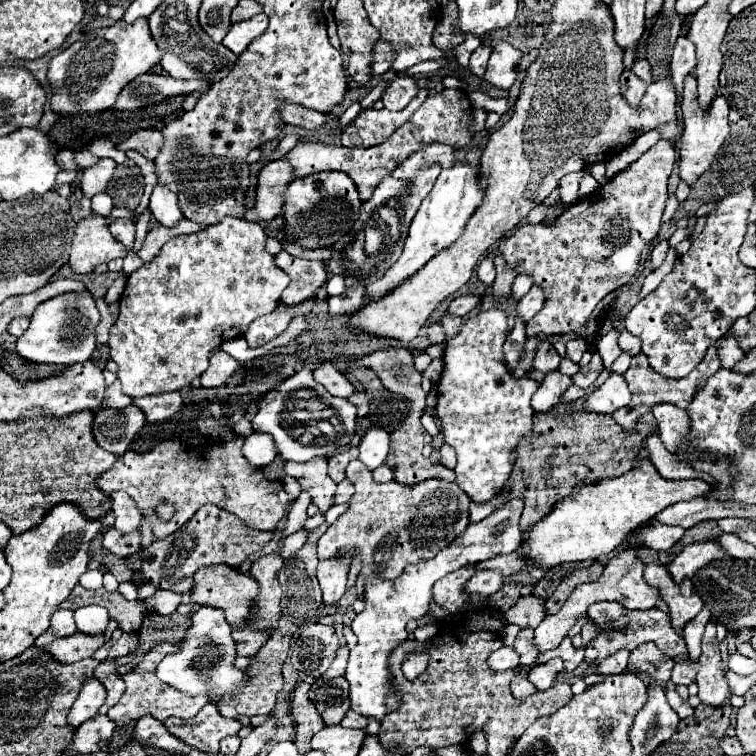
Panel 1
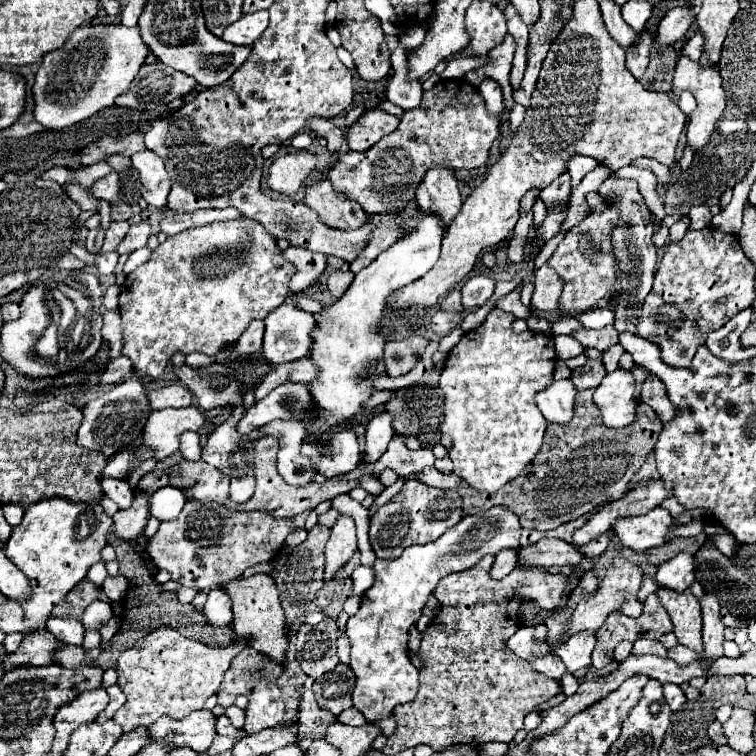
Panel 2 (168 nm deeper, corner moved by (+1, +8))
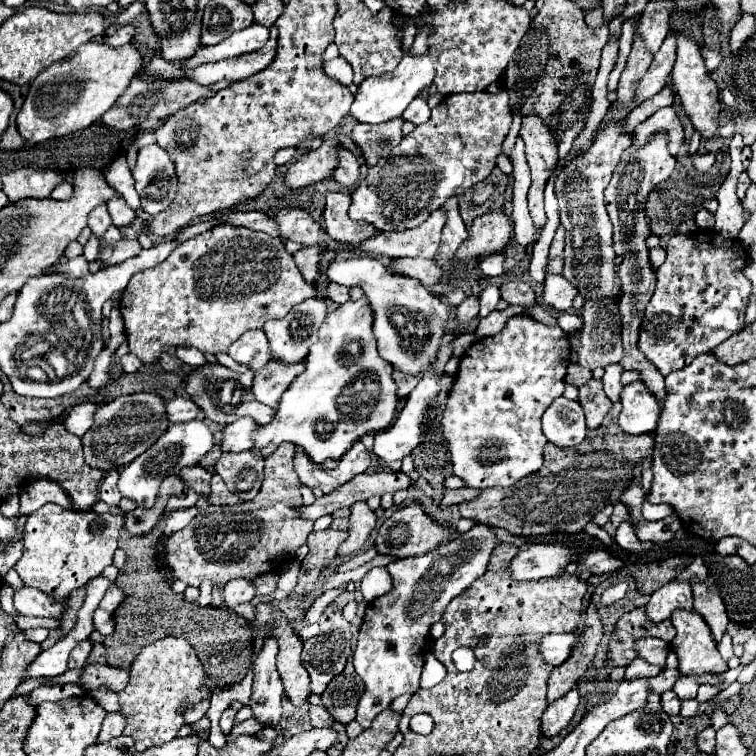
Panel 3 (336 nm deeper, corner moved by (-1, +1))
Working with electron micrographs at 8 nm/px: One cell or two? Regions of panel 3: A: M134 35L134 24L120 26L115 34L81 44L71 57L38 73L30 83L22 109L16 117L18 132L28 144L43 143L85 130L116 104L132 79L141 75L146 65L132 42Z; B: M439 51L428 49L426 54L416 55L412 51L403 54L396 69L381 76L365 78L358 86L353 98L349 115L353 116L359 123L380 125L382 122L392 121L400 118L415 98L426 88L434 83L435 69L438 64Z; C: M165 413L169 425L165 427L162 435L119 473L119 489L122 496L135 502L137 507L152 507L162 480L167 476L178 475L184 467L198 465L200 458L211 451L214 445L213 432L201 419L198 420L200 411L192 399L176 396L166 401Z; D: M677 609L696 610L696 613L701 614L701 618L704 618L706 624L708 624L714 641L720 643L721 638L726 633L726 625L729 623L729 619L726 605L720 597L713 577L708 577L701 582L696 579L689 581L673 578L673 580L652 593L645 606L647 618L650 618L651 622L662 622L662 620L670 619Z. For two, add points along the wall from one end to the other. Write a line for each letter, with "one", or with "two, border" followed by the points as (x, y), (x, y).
A: two, border (99, 39), (114, 46), (122, 45), (128, 41), (131, 42)
B: one
C: two, border (196, 417), (185, 421), (169, 423)
D: two, border (691, 581), (692, 595), (693, 608)

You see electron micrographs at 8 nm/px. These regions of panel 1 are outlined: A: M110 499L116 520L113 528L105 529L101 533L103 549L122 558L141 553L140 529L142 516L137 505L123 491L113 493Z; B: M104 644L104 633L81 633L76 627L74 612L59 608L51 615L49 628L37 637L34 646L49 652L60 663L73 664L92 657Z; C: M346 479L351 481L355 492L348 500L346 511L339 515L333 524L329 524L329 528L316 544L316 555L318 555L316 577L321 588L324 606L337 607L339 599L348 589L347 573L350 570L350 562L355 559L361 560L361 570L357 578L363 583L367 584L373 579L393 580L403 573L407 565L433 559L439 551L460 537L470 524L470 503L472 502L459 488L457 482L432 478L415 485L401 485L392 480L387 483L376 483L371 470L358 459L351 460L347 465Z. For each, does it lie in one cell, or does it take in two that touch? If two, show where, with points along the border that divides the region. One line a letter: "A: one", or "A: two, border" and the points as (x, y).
A: two, border (113, 528), (123, 534), (134, 530), (139, 531)
B: two, border (78, 630), (72, 634), (55, 638), (41, 647)
C: two, border (350, 561), (344, 555), (318, 562)

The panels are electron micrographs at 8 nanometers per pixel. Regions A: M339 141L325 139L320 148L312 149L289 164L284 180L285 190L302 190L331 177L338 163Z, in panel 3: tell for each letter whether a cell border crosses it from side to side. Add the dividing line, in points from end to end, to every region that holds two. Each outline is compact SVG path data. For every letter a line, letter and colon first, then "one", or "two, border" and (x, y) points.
A: one

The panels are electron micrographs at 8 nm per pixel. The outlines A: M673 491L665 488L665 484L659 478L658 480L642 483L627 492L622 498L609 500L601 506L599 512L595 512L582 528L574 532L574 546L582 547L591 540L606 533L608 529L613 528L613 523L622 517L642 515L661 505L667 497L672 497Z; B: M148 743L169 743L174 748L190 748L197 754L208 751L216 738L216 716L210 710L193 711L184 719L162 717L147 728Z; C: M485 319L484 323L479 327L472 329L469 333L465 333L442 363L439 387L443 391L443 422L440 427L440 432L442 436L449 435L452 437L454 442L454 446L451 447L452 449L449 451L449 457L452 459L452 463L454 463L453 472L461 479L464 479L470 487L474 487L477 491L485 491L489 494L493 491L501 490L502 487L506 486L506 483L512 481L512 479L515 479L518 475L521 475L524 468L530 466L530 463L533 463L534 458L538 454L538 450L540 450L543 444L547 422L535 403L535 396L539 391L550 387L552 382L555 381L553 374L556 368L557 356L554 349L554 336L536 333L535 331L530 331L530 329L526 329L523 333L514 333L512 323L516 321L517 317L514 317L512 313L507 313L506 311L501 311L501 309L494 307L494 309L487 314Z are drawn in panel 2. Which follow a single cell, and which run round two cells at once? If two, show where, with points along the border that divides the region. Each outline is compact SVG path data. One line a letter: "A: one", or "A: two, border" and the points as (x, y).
A: one
B: one
C: one

